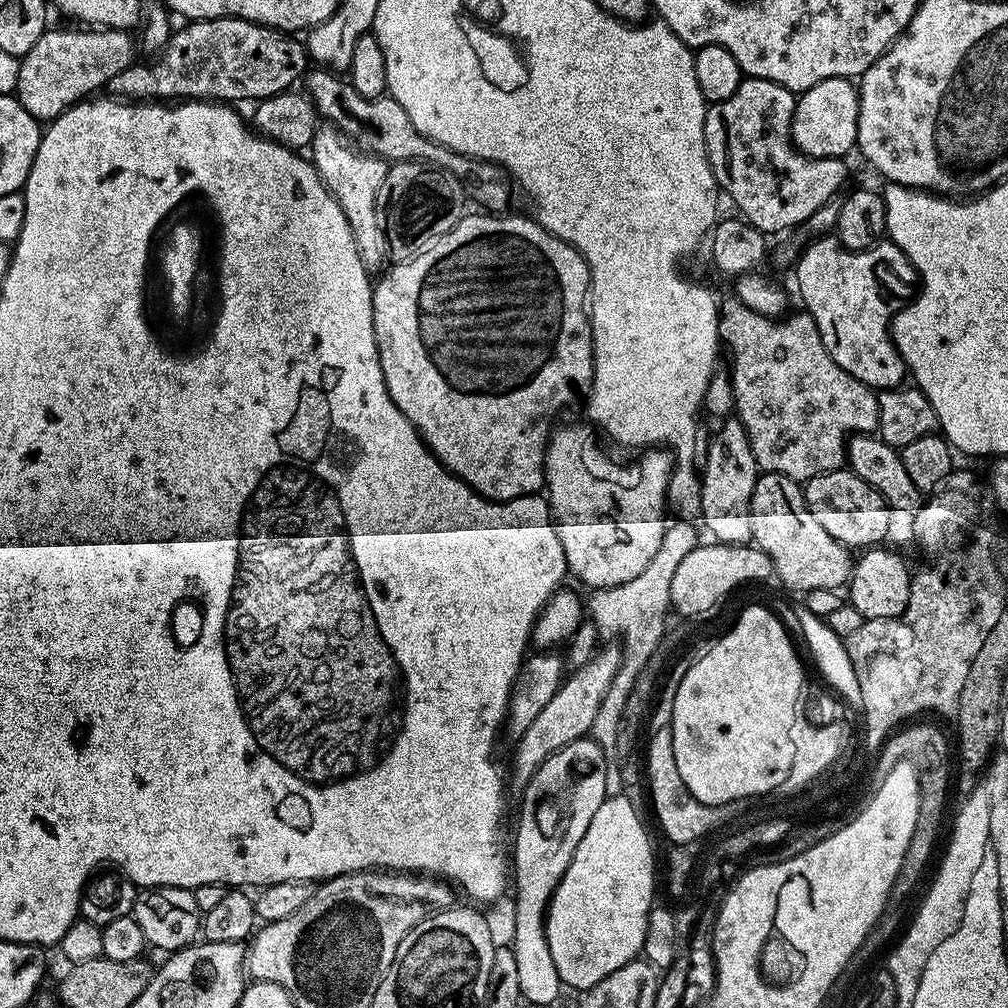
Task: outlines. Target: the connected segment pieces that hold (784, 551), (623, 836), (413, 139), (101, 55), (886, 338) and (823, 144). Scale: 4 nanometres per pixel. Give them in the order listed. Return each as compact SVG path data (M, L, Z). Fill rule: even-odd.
M765 472L757 475L752 495L752 539L751 543L766 553L772 563L772 571L792 592L803 594L810 590L840 590L852 579L854 556L849 549L840 544L822 526L818 526L814 514L804 501L803 487L797 481L786 478L780 472Z
M626 796L605 799L604 804L598 806L598 814L594 814L586 838L578 842L578 850L574 850L574 858L548 903L544 929L550 942L550 958L554 958L554 966L558 966L561 985L567 987L569 984L579 990L593 988L602 978L614 974L614 970L626 966L644 951L648 912L654 907L652 891L656 888L656 864L652 861L648 832Z
M316 66L303 77L302 88L314 102L317 113L332 127L339 128L353 144L362 152L379 156L381 160L399 162L401 160L422 160L444 168L454 174L464 185L467 195L472 196L488 210L504 210L508 204L508 184L510 177L503 168L486 160L476 160L472 156L463 156L460 152L450 150L430 138L426 138L418 130L414 130L414 122L410 122L406 110L398 106L393 96L387 94L378 98L362 98L358 90L343 75L324 66Z
M72 26L76 28L52 28L41 31L38 42L30 46L30 50L19 57L20 69L18 70L18 86L14 89L14 95L26 110L41 122L51 122L61 116L67 108L73 108L81 100L91 97L99 88L107 89L112 79L117 74L122 74L137 59L138 44L131 40L128 32L119 32L117 28L100 28L89 30L84 26Z
M832 234L811 241L794 265L796 288L804 299L803 311L814 318L830 358L873 390L899 389L906 380L904 359L896 352L896 341L890 331L888 304L876 281L876 267L883 260L892 267L894 275L900 276L902 283L917 279L915 266L897 244L881 242L864 252L851 252Z
M826 78L826 82L818 82L818 86L810 86L810 90L799 93L796 109L792 115L792 143L805 156L814 159L834 159L847 157L848 151L856 148L858 138L858 106L860 94L857 85L848 78Z

